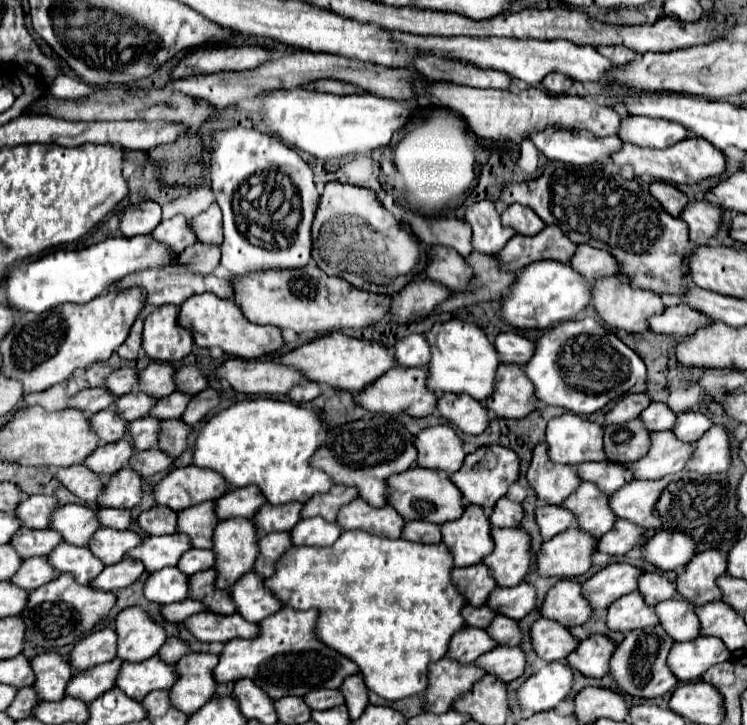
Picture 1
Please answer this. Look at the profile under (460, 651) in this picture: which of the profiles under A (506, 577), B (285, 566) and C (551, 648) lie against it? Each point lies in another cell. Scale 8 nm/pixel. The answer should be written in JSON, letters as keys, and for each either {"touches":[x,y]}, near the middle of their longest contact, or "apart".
{"A":"apart","B":{"touches":[452,638]},"C":"apart"}

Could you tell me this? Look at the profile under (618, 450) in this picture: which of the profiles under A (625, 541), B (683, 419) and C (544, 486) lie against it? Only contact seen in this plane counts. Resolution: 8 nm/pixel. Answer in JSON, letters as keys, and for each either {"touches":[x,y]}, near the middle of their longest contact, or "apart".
{"A":"apart","B":"apart","C":"apart"}

